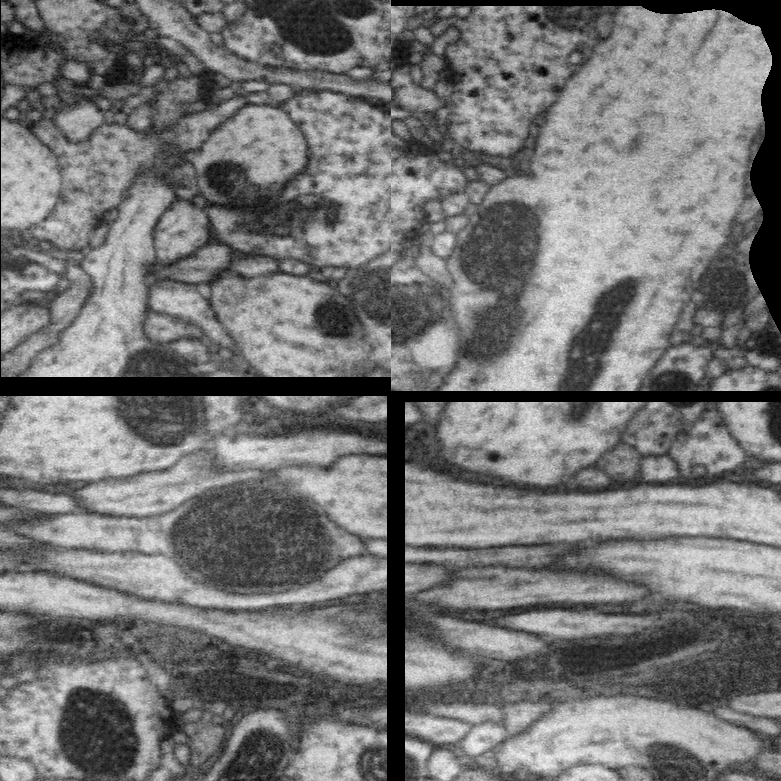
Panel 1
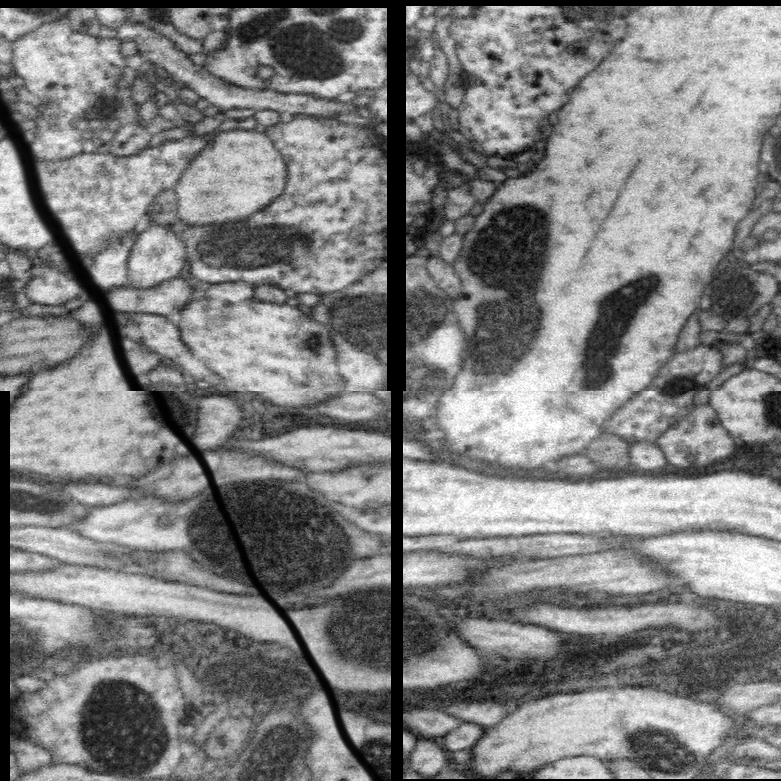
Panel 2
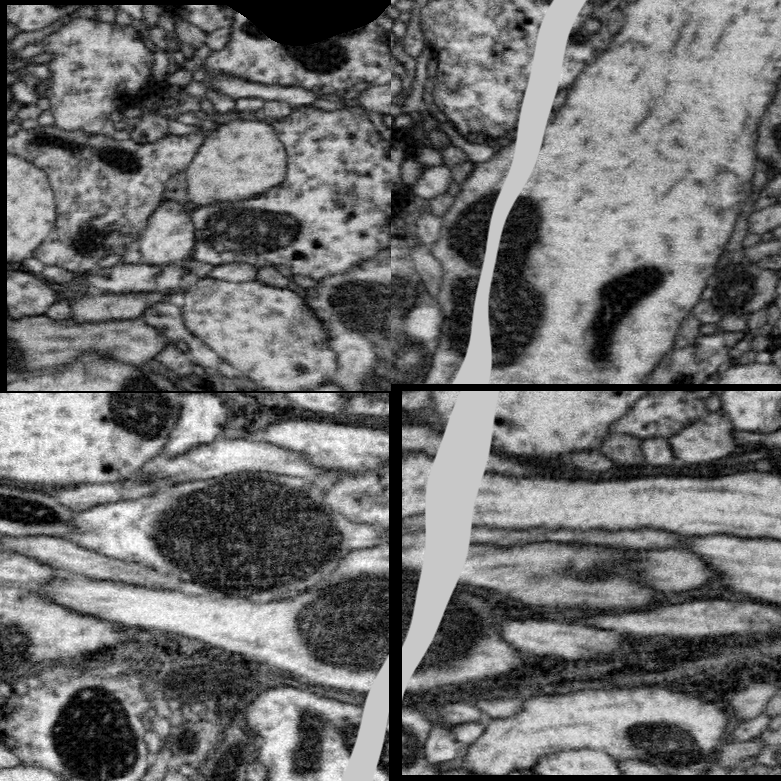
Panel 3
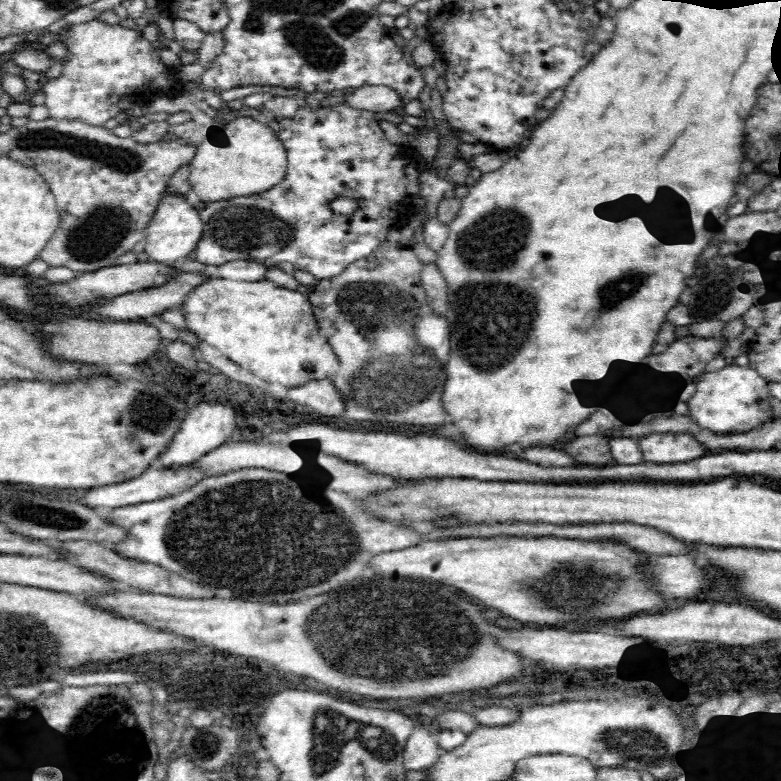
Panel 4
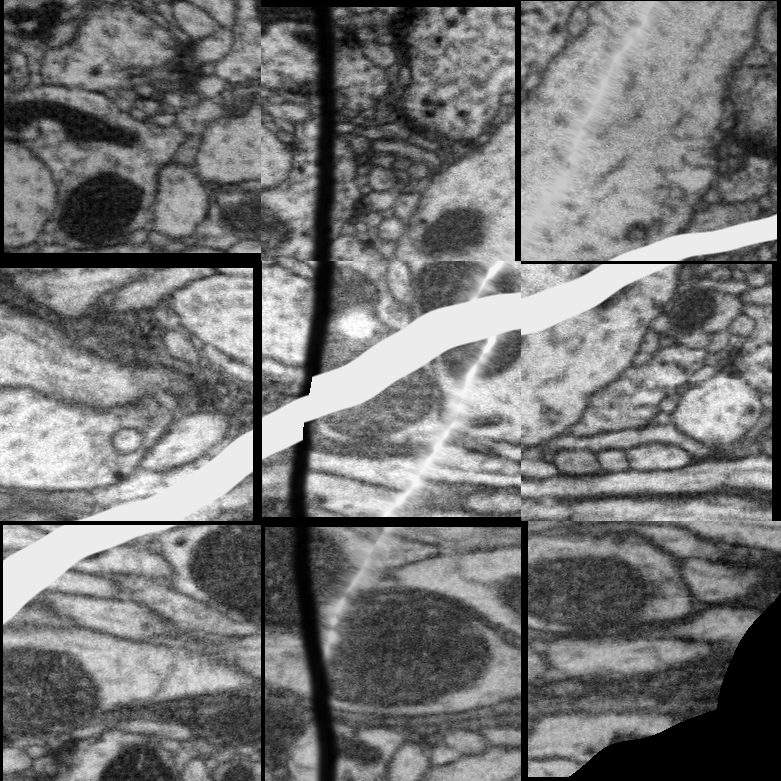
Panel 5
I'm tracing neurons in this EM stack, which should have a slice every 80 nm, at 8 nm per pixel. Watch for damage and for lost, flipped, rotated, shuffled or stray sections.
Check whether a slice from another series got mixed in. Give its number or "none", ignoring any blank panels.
none

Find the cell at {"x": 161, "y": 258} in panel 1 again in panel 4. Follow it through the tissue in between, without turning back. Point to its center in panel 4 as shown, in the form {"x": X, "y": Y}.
{"x": 173, "y": 234}

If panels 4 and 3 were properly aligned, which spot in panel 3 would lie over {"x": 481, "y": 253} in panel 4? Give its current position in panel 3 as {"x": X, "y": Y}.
{"x": 475, "y": 244}

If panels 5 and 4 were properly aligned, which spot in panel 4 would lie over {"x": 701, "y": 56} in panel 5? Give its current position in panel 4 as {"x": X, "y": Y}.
{"x": 719, "y": 74}

